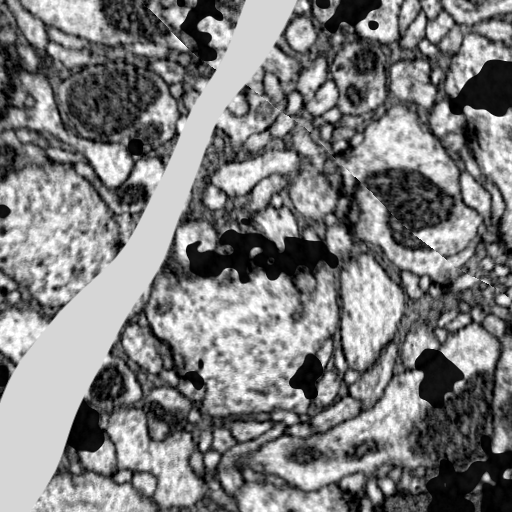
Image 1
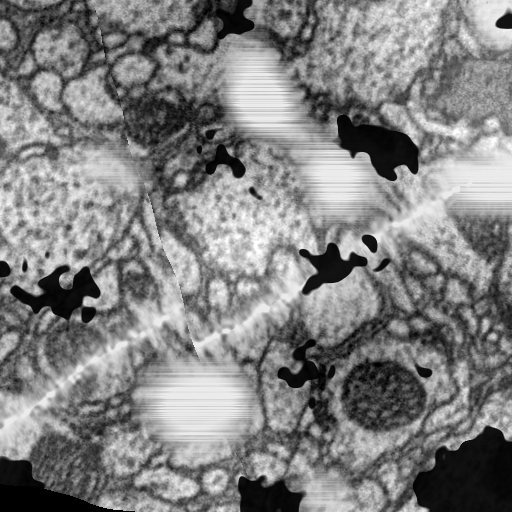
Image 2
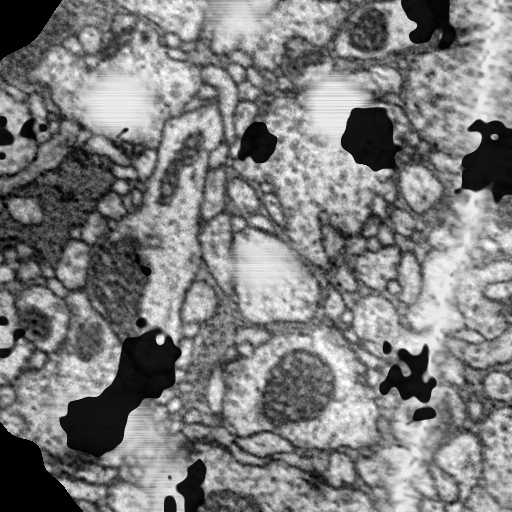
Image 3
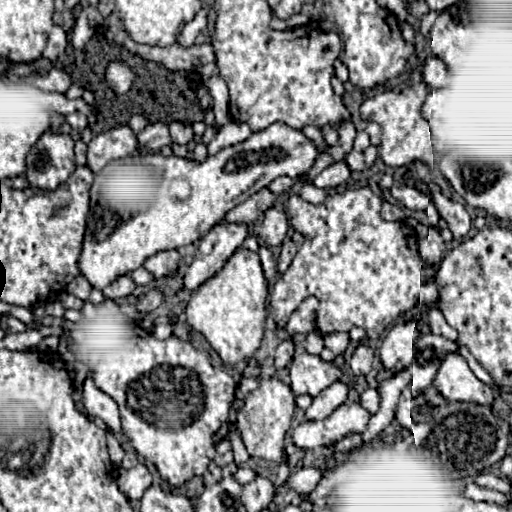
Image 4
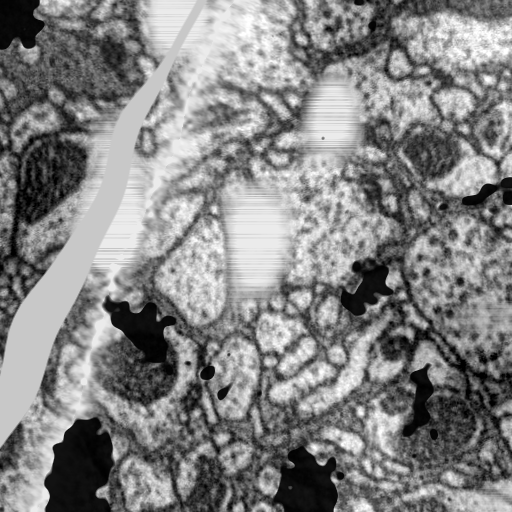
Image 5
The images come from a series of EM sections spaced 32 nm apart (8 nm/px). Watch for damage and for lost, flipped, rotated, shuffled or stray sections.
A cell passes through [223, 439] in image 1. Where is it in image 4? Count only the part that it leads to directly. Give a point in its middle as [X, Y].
[356, 160]

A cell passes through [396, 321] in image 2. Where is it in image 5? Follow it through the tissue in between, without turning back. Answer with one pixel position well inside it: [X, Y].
[137, 298]

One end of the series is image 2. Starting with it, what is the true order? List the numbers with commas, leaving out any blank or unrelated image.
2, 5, 4, 3, 1

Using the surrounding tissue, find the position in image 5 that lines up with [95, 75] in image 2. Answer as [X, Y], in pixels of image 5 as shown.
[469, 149]

